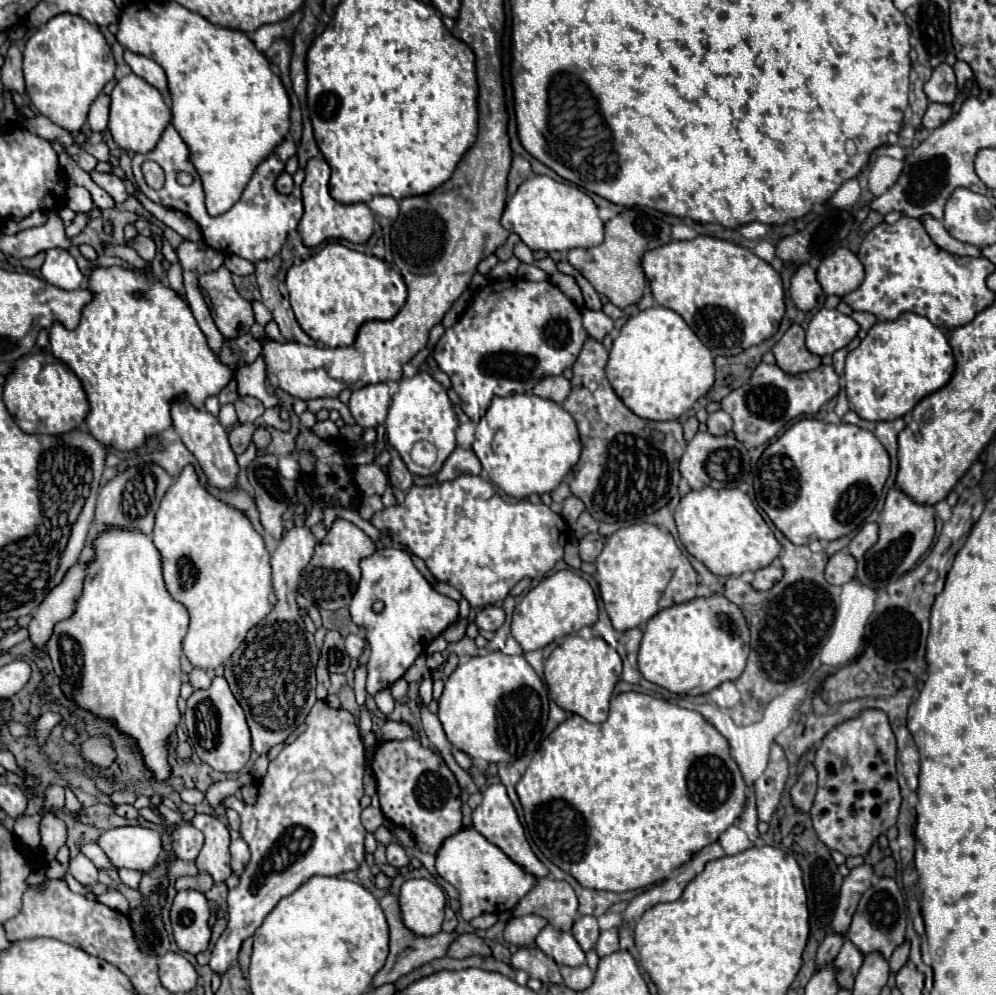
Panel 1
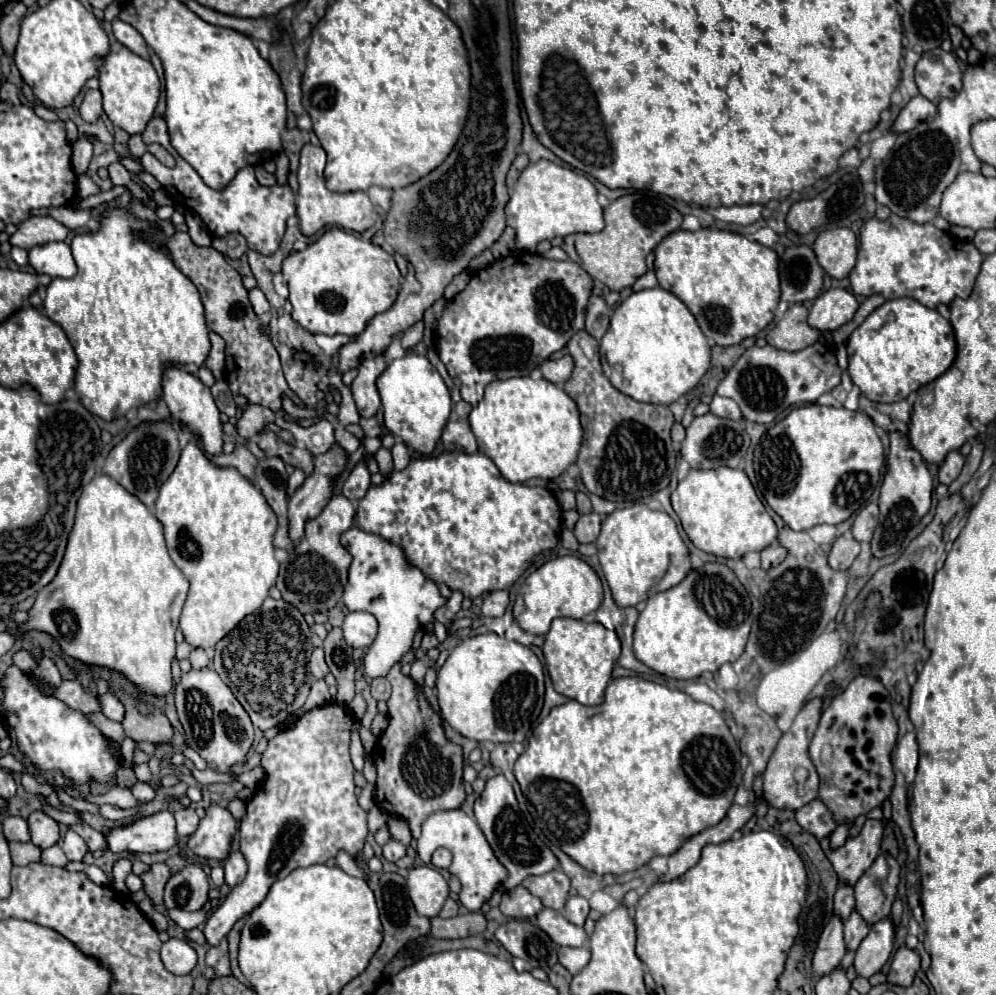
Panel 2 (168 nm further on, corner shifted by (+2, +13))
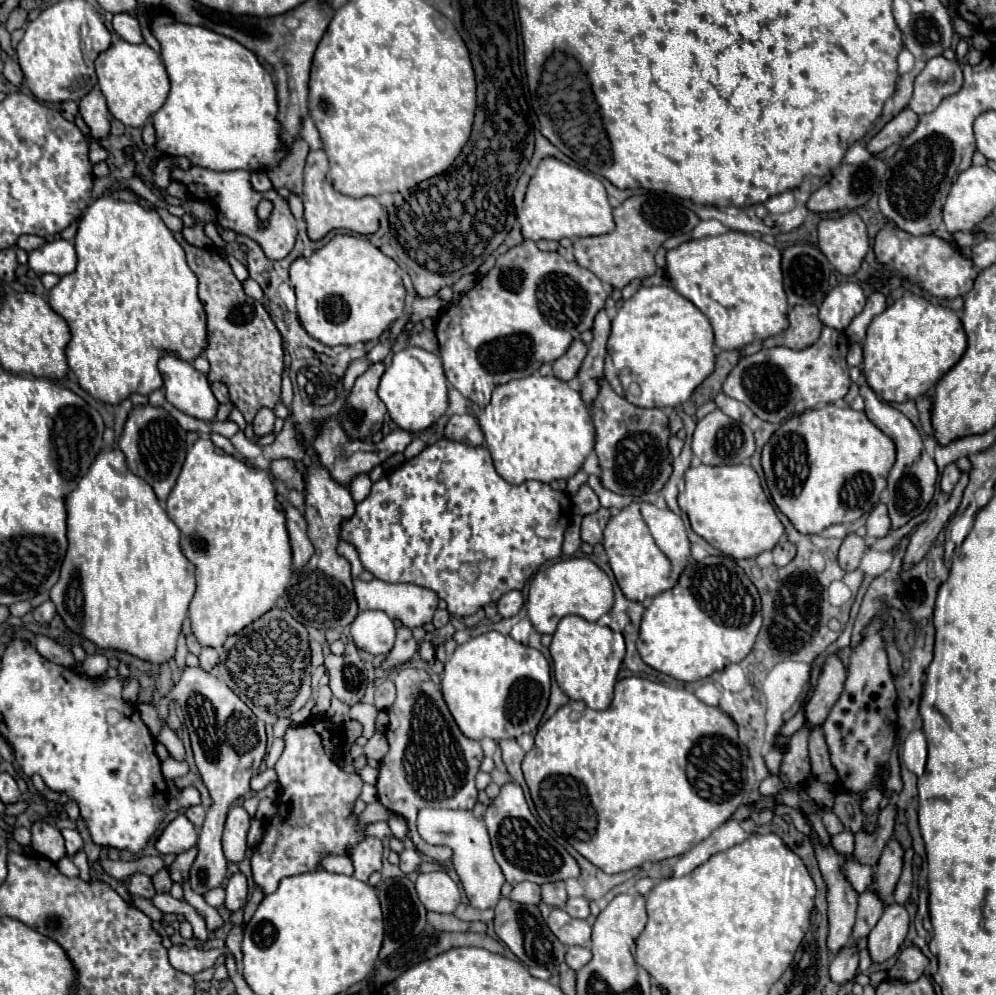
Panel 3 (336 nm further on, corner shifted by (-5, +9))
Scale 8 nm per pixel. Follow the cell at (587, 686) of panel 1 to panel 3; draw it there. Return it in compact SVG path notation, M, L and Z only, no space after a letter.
M564 616L560 620L552 636L550 656L554 662L554 678L568 698L582 700L592 710L606 710L610 706L620 668L620 662L612 660L612 640L614 632L608 626L588 622L580 616Z

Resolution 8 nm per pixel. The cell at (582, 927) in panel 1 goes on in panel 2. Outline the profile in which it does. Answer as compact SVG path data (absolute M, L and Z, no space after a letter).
M571 896L565 904L565 918L577 926L583 926L589 916L589 902L581 896Z

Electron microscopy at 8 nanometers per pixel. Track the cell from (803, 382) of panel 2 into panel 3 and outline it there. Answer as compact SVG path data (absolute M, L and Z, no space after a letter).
M824 326L822 336L808 348L792 350L776 346L742 358L728 374L722 392L744 402L758 418L766 422L782 422L806 408L830 404L846 396L850 388L846 352L848 338L844 338L842 332Z

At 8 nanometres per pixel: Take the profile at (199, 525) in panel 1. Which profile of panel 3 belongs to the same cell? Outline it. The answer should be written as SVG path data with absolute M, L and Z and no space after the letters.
M200 436L186 454L182 472L172 488L166 512L180 528L180 546L184 556L196 566L196 594L190 602L192 632L202 646L222 648L228 636L234 636L252 620L276 606L276 600L286 592L292 576L292 548L286 530L282 504L276 500L274 480L268 470L248 466L244 460L218 454L208 436Z

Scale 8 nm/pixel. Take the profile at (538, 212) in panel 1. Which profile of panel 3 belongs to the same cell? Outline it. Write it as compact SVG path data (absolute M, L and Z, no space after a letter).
M544 158L538 164L536 174L528 182L520 224L522 224L522 236L528 240L534 240L534 242L538 242L542 238L544 240L562 240L562 238L574 238L574 236L600 236L600 234L608 234L614 230L612 206L608 204L608 194L604 190L604 184L596 176L582 172L580 168L570 166L558 158Z

